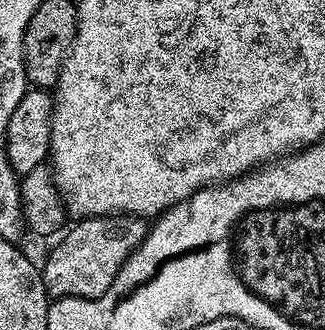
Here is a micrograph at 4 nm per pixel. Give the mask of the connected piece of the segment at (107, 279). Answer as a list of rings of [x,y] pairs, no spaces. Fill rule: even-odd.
[[[96,215],[73,224],[55,240],[56,248],[42,263],[44,287],[56,299],[97,299],[114,285],[114,277],[118,277],[132,250],[147,235],[149,224],[143,218],[130,215]]]

